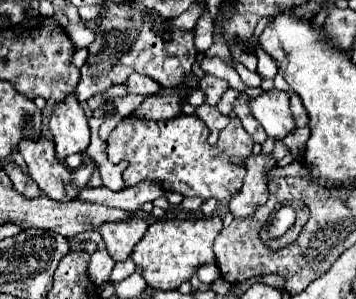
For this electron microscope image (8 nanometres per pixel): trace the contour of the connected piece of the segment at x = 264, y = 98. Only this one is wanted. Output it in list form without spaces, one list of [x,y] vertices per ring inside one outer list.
[[[281,90],[263,92],[259,98],[251,100],[251,112],[265,128],[265,132],[277,140],[283,140],[289,132],[293,132],[295,120],[289,110],[289,94]]]

